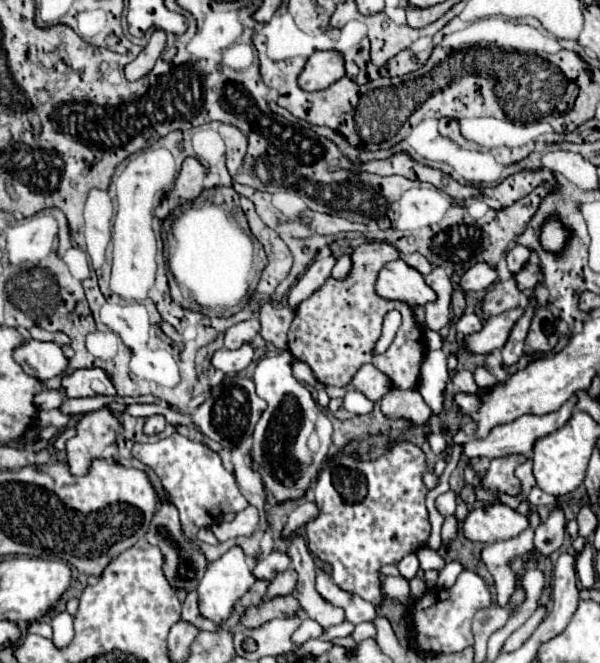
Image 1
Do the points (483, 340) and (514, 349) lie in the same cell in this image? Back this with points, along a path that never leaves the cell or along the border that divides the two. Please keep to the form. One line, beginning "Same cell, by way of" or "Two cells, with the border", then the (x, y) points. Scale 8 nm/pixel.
Two cells, with the border (500, 351), (504, 348), (514, 325), (522, 317), (525, 309)

